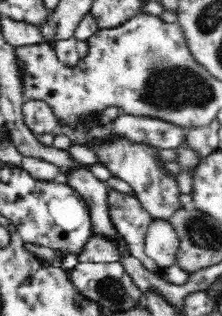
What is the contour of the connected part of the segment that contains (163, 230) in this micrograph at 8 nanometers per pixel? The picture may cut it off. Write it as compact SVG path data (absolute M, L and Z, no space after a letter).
M155 219L148 228L144 245L145 254L161 269L176 264L179 239L169 222Z

